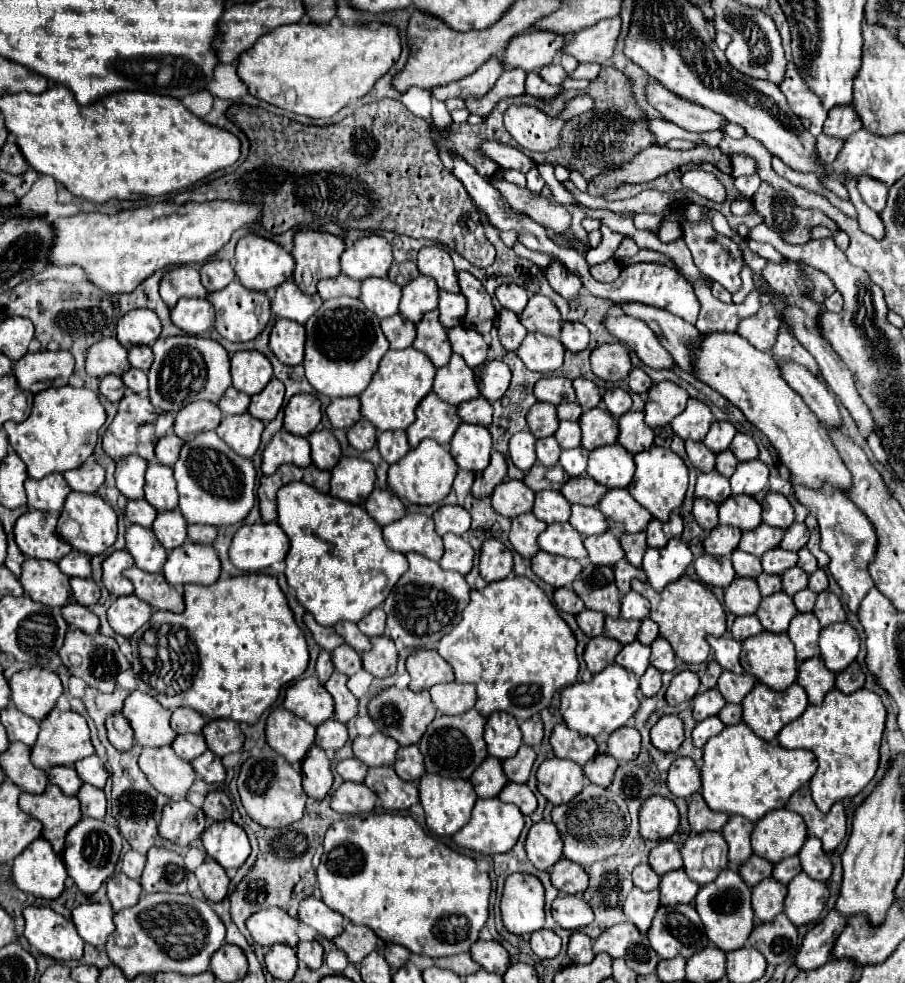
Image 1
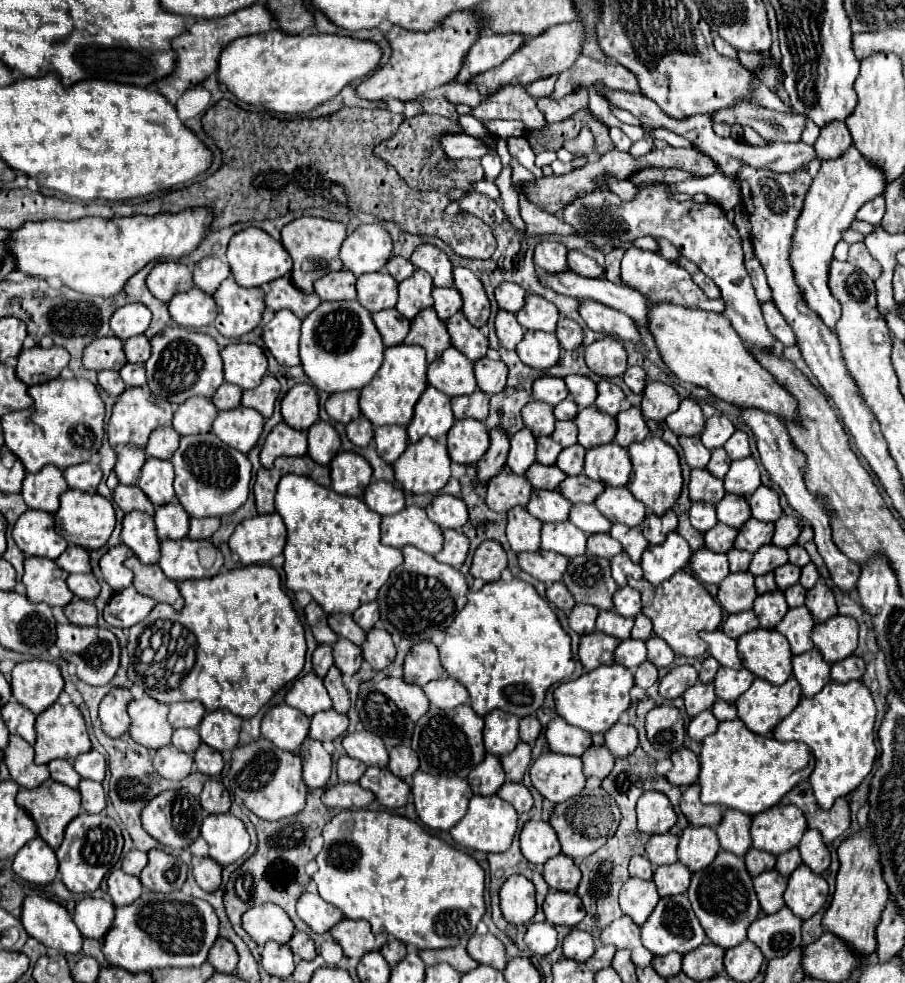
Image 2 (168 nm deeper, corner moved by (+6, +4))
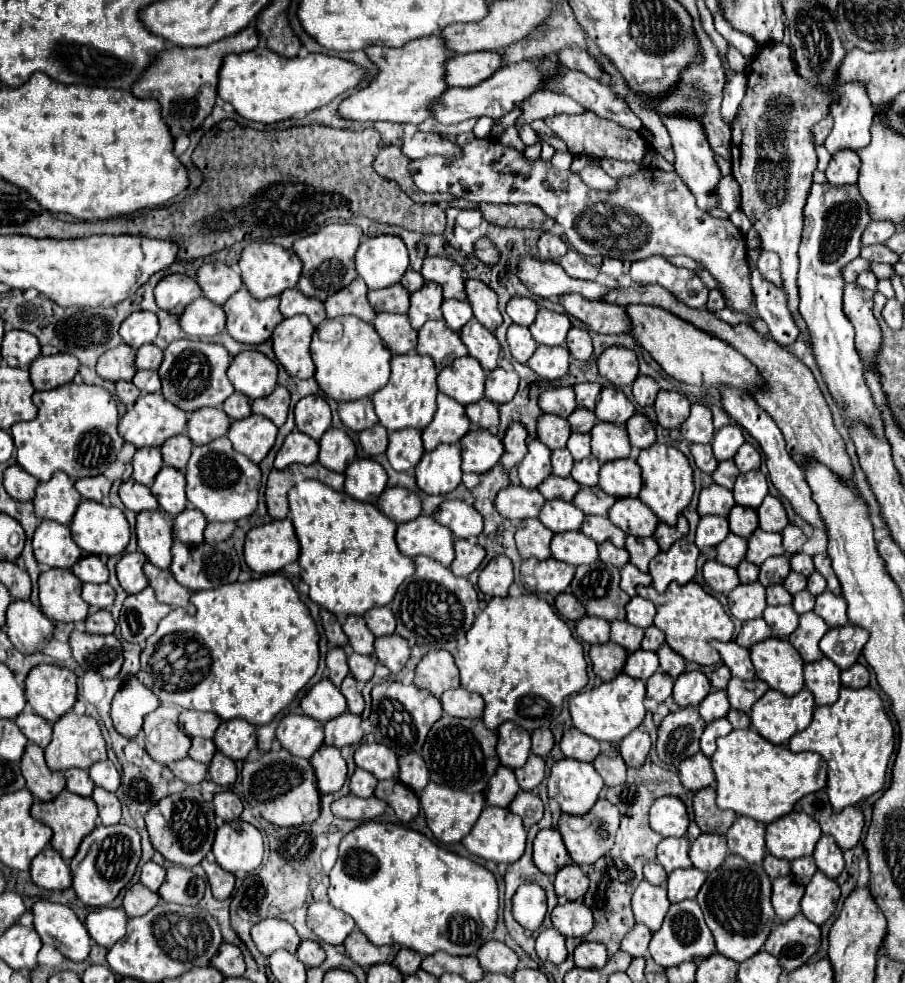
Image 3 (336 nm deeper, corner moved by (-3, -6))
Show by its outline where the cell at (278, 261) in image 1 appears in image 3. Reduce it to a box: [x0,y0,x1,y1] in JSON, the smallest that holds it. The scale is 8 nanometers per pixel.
[238,241,302,299]

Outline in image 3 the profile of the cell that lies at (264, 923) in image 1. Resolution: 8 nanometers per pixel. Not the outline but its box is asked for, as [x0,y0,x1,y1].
[252,919,300,955]

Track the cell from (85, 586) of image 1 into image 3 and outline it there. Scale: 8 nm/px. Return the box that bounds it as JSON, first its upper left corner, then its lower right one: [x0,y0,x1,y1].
[82,583,114,611]

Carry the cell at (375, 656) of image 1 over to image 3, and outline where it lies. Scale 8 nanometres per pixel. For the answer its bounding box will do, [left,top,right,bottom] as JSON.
[374,635,410,673]

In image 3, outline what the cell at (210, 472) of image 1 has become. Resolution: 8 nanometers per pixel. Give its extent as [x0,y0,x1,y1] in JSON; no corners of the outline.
[186,437,260,523]

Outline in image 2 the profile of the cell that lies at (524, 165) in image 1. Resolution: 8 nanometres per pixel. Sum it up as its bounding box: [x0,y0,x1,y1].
[439,133,489,159]

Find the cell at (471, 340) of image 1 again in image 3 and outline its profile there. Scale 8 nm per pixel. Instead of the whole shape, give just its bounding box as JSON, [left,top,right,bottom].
[460,319,500,373]

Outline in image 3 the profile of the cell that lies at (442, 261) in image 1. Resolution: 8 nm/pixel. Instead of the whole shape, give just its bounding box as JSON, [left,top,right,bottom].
[420,257,466,299]

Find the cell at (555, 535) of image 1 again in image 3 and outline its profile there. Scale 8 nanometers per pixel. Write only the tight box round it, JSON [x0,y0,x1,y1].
[552,531,598,565]

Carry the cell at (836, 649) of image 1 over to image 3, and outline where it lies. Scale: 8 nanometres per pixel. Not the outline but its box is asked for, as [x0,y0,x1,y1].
[820,625,868,669]

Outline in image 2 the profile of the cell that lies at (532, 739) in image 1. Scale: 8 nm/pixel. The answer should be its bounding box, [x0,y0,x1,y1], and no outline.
[519,717,541,745]

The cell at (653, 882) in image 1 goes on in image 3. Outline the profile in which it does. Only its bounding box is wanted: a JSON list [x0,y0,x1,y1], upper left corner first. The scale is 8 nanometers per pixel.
[644,861,666,885]

